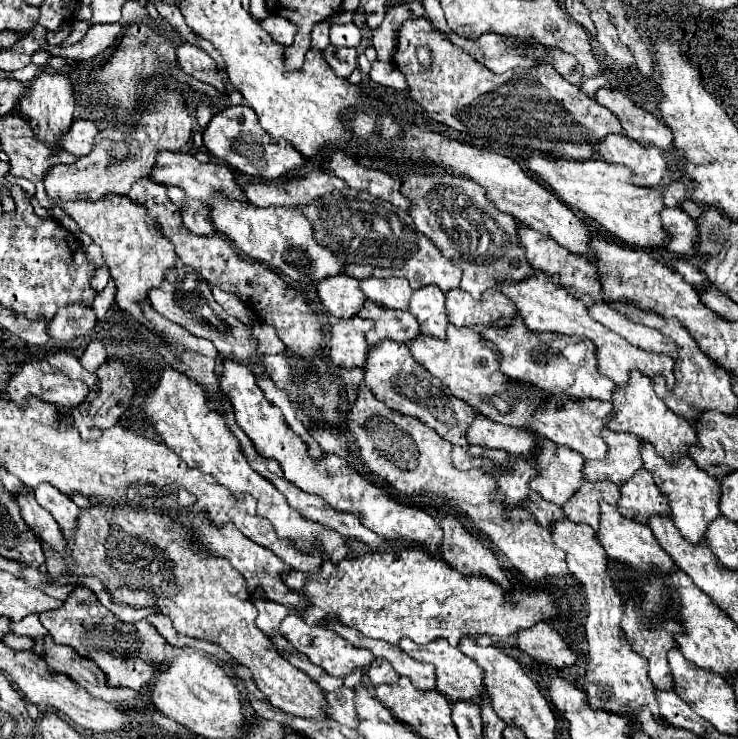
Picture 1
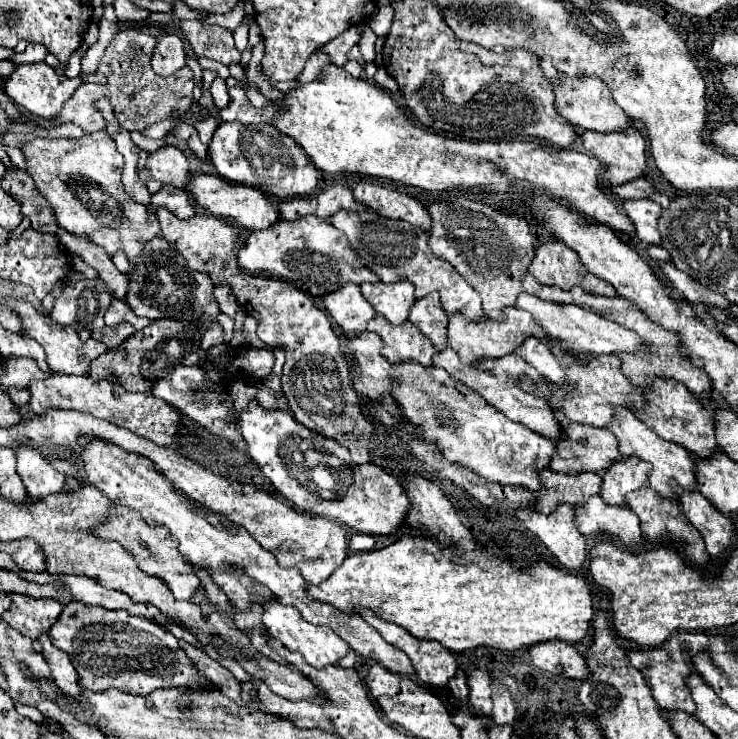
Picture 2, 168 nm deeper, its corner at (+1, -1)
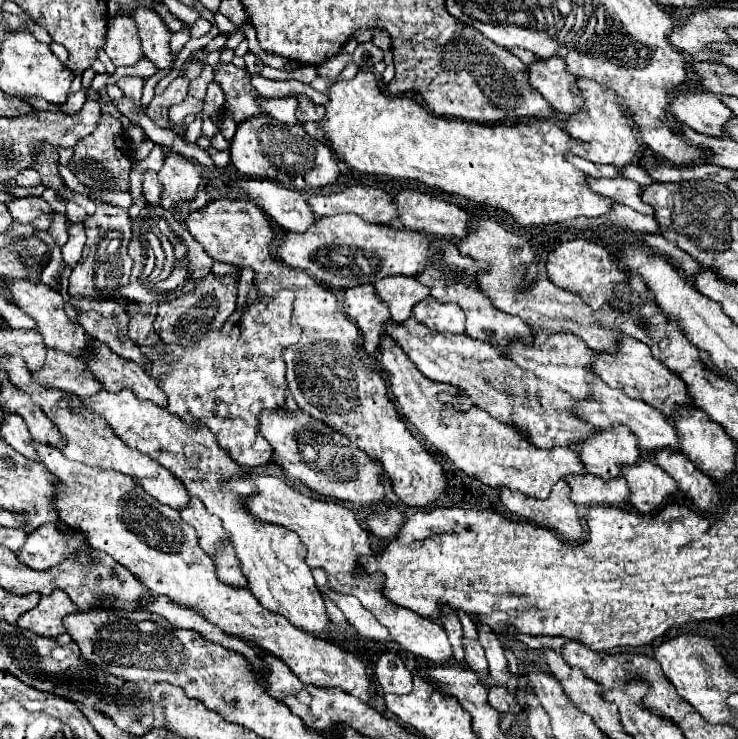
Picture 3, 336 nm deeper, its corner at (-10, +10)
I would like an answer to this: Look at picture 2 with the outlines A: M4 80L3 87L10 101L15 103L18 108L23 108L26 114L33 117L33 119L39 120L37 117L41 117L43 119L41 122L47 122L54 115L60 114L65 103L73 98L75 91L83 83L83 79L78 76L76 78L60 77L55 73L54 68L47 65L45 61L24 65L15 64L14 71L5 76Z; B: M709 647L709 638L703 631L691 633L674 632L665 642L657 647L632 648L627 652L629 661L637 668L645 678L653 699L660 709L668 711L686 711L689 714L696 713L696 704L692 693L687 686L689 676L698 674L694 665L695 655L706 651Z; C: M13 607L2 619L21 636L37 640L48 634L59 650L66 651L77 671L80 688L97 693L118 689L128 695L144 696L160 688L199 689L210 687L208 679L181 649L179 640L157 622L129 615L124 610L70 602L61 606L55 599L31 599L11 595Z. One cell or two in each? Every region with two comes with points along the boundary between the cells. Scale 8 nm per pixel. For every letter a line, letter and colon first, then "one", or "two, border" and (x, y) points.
A: one
B: one
C: two, border (63, 606), (58, 617), (47, 631), (48, 633)

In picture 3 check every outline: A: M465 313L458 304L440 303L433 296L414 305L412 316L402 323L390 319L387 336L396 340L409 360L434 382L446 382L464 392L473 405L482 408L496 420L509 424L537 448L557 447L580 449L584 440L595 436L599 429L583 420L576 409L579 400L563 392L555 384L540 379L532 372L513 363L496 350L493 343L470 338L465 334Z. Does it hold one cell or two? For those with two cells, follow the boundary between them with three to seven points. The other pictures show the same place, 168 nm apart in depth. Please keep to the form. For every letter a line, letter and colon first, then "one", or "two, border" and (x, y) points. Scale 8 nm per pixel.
A: two, border (412, 315), (430, 330), (464, 334)

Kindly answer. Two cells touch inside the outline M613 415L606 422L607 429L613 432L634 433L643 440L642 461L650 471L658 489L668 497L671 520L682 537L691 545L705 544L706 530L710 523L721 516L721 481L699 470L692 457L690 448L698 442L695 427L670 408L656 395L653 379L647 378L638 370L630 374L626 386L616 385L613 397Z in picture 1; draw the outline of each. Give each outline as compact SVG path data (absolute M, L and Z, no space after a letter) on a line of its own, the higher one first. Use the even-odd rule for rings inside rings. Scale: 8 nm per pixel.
M638 370L630 374L630 381L626 386L616 385L613 397L613 415L606 422L607 429L613 432L634 433L639 439L650 443L656 449L659 458L671 465L677 465L684 457L689 457L690 448L698 442L695 427L670 408L656 395L653 379L647 378Z
M643 441L642 461L644 468L650 471L658 489L668 497L671 508L671 520L682 537L691 545L705 544L706 530L710 523L721 516L719 504L721 502L721 481L699 470L692 457L684 457L677 465L671 465L659 458L654 446Z

